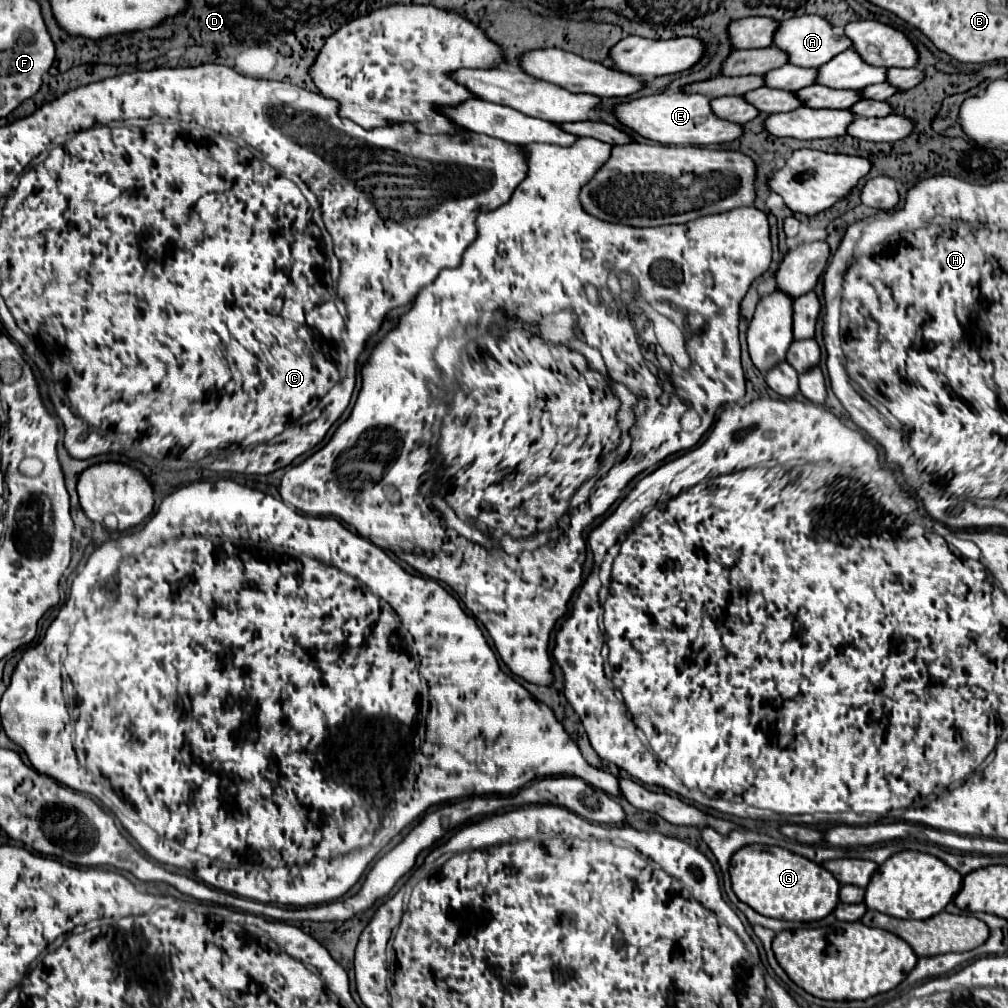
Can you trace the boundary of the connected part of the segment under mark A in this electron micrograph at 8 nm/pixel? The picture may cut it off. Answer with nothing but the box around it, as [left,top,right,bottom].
[773,15,853,67]

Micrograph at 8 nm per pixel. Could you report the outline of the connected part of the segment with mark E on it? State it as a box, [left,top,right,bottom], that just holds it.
[617,93,743,145]

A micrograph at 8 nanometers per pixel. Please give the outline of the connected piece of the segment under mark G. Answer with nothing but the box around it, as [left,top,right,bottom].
[729,847,839,923]

